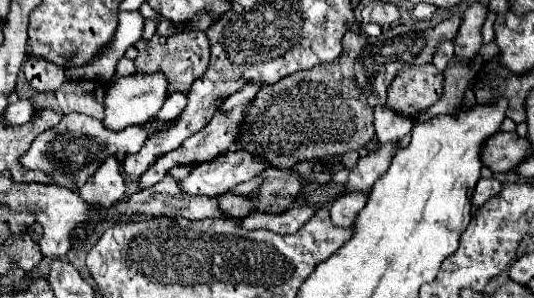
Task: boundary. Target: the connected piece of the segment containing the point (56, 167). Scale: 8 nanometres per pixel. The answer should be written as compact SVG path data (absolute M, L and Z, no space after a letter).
M66 114L60 124L42 132L32 146L20 156L20 164L26 170L42 170L46 176L54 180L54 184L66 186L68 190L78 190L86 180L104 164L106 158L124 158L126 154L136 154L146 140L160 130L168 130L174 120L150 120L144 124L128 126L120 132L108 130L100 120L84 114Z

